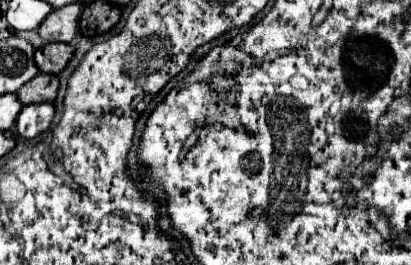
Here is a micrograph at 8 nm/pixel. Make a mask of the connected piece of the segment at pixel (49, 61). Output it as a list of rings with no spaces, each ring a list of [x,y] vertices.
[[[47,43],[35,51],[35,63],[39,73],[59,75],[73,55],[73,47],[65,43]]]

